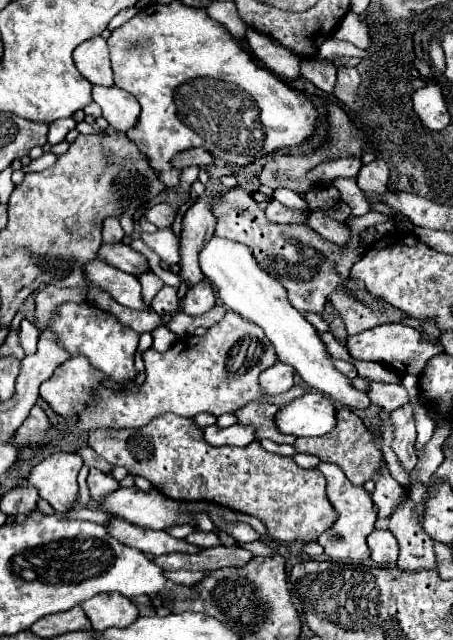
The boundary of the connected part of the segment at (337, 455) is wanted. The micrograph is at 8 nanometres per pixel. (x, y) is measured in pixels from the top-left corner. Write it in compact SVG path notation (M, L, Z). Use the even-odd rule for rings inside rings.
M338 409L336 425L330 433L320 435L320 437L300 437L296 439L294 447L298 453L312 453L320 457L320 461L330 461L330 463L340 465L346 477L354 485L364 485L366 481L374 481L374 477L380 473L384 465L384 457L378 447L376 435L368 427L364 427L364 421L358 415L354 415L348 409Z

